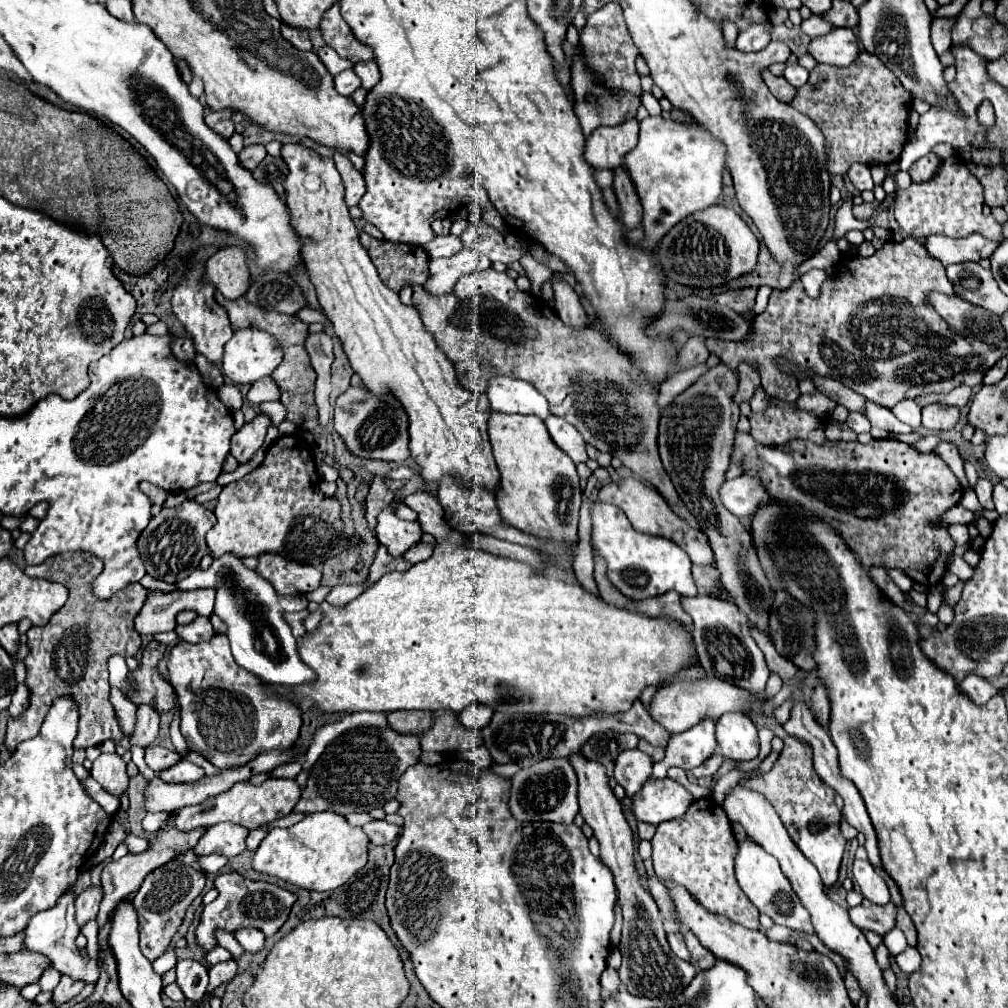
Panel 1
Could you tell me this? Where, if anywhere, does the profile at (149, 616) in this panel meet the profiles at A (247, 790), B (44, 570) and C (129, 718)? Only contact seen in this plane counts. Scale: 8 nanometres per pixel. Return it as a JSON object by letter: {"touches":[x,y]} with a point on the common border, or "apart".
{"A":"apart","B":{"touches":[136,631]},"C":"apart"}

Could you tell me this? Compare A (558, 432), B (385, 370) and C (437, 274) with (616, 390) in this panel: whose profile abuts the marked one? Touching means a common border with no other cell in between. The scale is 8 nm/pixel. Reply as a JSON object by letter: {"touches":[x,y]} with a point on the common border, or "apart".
{"A":{"touches":[572,426]},"B":{"touches":[445,355]},"C":{"touches":[442,295]}}

